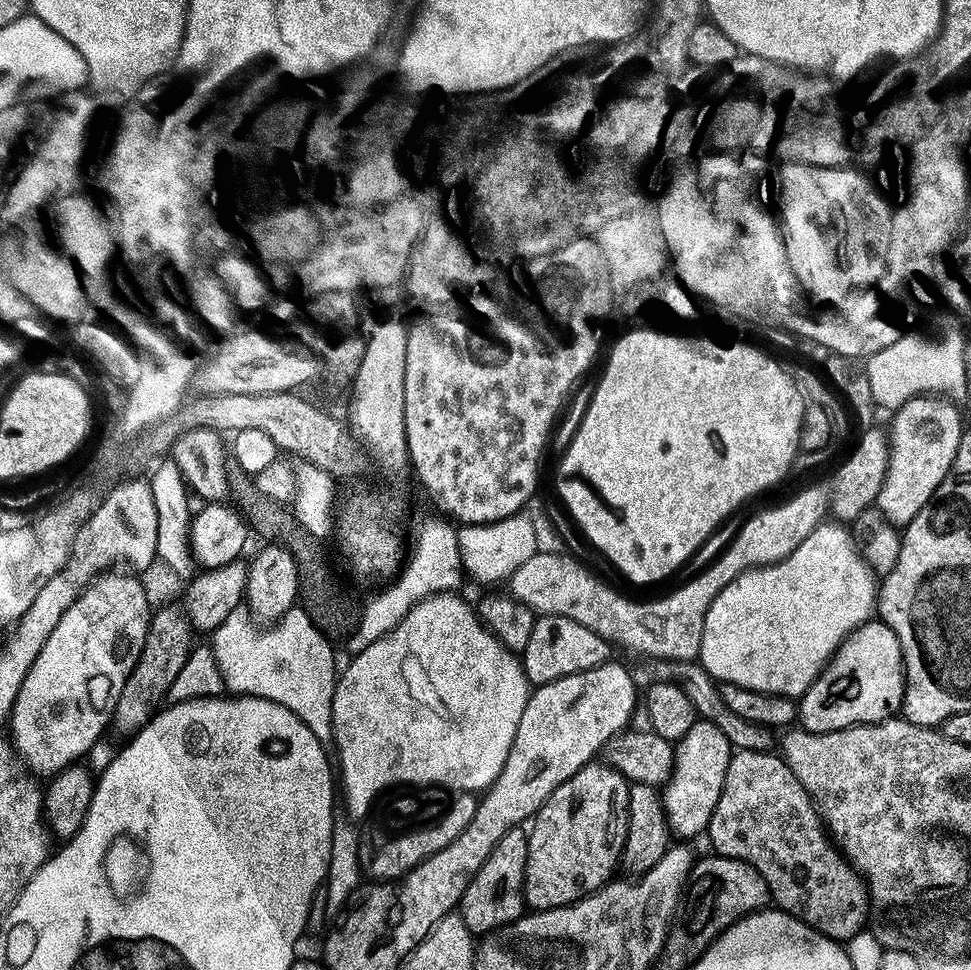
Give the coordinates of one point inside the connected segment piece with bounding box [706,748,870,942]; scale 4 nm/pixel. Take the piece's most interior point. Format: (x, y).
(766, 818)

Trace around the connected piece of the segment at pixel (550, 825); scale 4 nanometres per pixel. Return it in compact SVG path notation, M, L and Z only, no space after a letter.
M593 762L566 778L566 782L562 782L562 786L555 788L550 798L546 798L527 829L524 902L529 909L561 908L575 900L581 900L583 896L589 896L613 879L612 871L620 868L620 855L628 841L629 787L630 780L625 773L623 776L618 769L611 768L608 764Z

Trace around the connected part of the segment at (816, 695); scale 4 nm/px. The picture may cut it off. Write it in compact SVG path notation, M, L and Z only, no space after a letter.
M870 618L850 633L828 659L820 676L798 700L798 724L808 732L830 732L855 724L880 724L895 717L904 702L902 646L890 626Z

